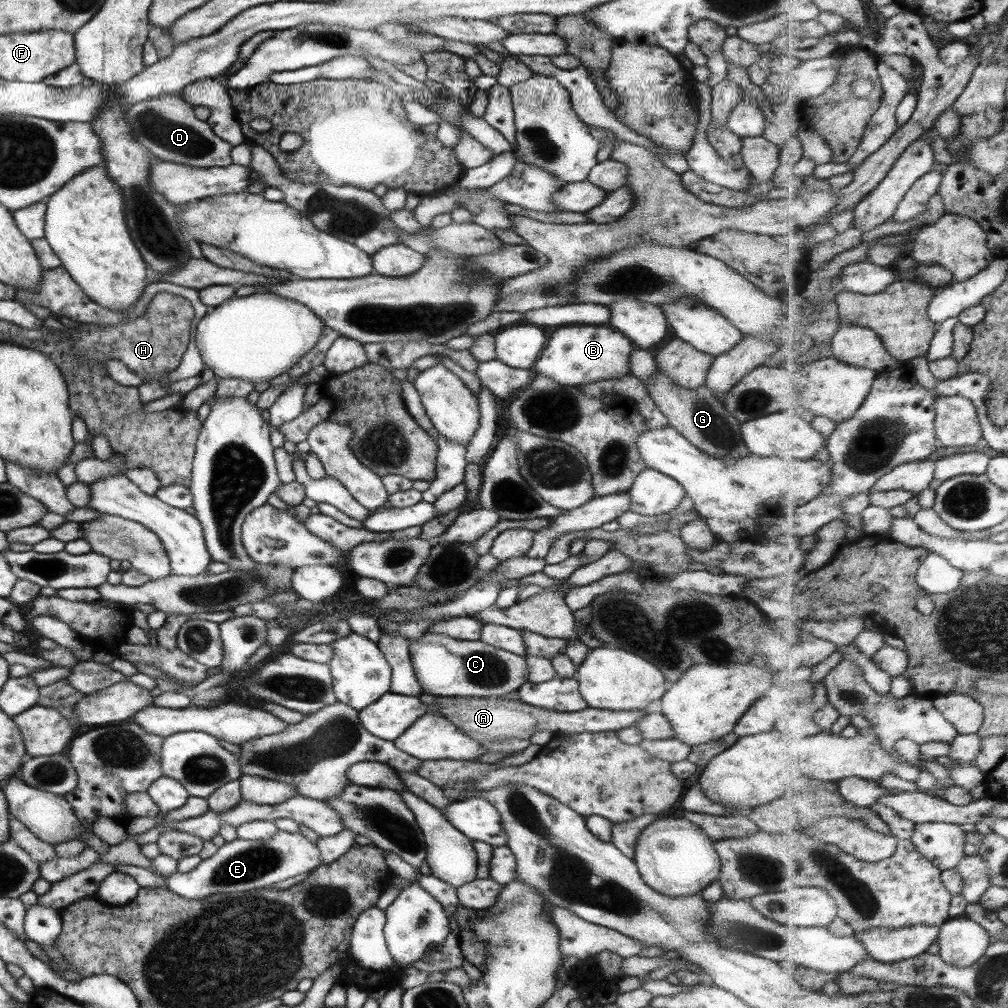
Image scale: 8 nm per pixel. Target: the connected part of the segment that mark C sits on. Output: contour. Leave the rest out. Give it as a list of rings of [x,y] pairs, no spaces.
[[[427,634],[413,639],[408,647],[411,669],[424,694],[439,697],[491,696],[506,698],[527,681],[524,656],[517,656],[477,640],[455,640],[444,634]]]

